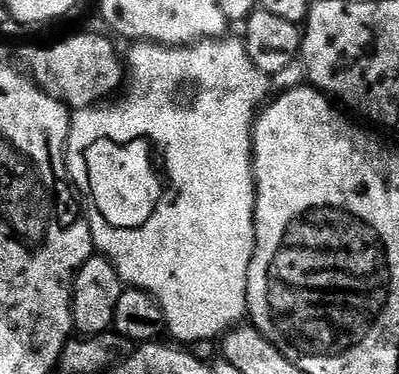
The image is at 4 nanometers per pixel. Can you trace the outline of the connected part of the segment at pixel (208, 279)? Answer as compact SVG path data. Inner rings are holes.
M233 37L215 38L188 46L159 46L151 42L130 45L129 58L127 54L128 82L120 97L104 104L74 109L69 120L65 164L69 167L69 177L76 193L83 199L83 210L93 233L94 247L112 262L126 287L145 290L156 298L165 312L168 333L173 333L181 344L205 342L208 338L220 339L246 317L249 308L247 280L255 241L253 213L257 207L257 187L253 184L253 124L257 121L261 107L270 97L269 82L274 82L278 91L291 90L303 82L303 70L297 64L283 68L283 72L272 75L272 78L257 70L251 56L247 56L244 41L240 37Z

